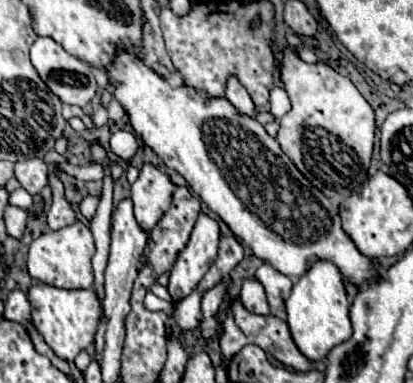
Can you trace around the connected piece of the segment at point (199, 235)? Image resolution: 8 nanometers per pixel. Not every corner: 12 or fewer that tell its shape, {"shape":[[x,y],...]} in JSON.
{"shape":[[199,214],[167,290],[183,300],[217,258],[219,224]]}

